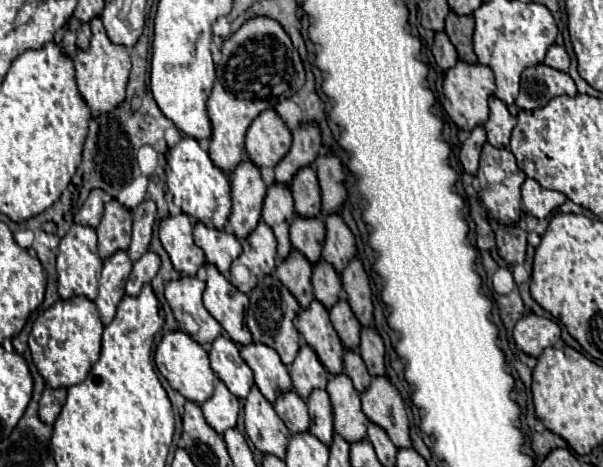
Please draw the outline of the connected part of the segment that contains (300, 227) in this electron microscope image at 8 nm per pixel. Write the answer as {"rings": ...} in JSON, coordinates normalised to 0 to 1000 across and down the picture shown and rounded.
{"rings":[[[496,458],[486,467],[479,488],[483,522],[489,535],[506,544],[506,552],[522,565],[532,552],[536,510],[539,510],[539,484],[536,467],[496,467]]]}

